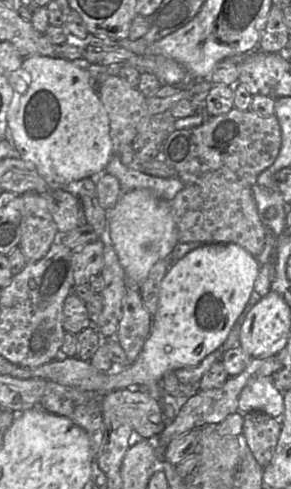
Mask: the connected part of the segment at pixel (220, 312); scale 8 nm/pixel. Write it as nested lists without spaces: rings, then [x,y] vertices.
[[[203,244],[167,271],[161,283],[157,311],[151,318],[150,334],[130,367],[110,375],[94,368],[90,361],[66,358],[33,368],[32,378],[108,394],[123,388],[157,384],[169,371],[196,366],[226,340],[249,301],[260,267],[257,258],[238,244]]]

